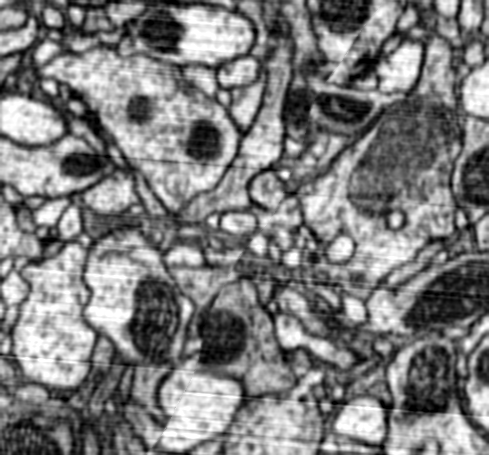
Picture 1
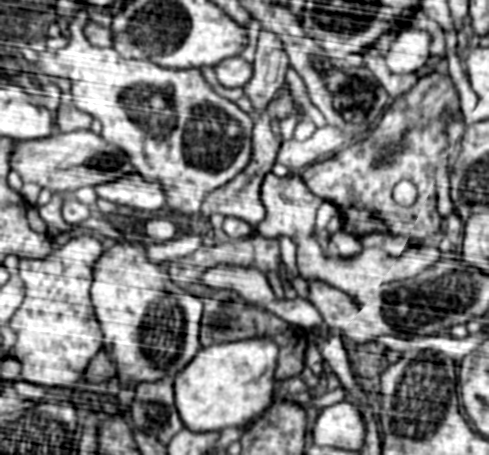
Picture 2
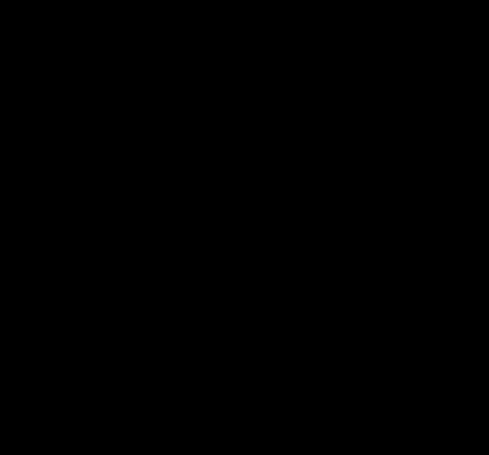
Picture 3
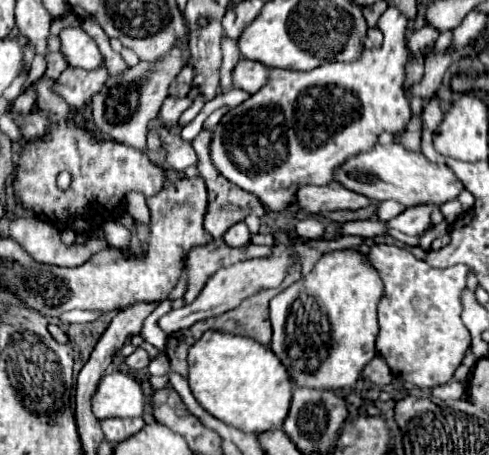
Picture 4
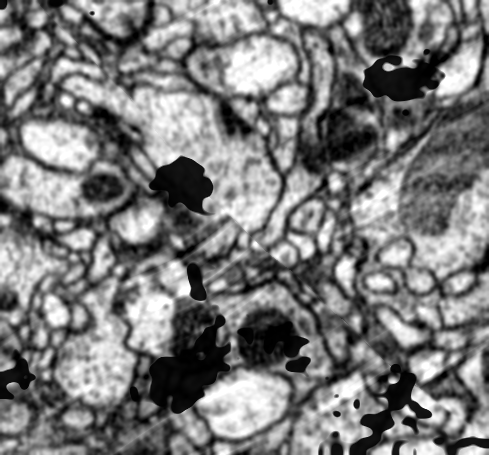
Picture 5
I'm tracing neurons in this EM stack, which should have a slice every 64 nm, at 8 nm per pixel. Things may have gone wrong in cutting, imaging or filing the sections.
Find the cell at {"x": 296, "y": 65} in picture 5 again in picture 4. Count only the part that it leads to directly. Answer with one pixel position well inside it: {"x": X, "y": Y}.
{"x": 299, "y": 29}

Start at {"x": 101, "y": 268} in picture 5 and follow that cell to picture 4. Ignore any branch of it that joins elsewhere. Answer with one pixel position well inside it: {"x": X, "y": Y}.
{"x": 415, "y": 221}

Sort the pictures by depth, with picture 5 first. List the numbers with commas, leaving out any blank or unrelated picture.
5, 1, 2, 4

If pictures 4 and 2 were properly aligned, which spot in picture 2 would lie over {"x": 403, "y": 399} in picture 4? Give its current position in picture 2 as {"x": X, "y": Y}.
{"x": 71, "y": 400}

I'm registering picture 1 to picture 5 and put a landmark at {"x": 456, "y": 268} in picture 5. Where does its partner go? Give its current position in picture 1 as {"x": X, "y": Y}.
{"x": 393, "y": 270}

